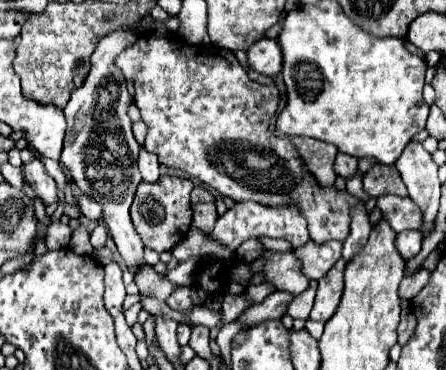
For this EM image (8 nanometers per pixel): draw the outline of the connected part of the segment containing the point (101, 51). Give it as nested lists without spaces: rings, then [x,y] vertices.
[[[137,22],[131,26],[117,28],[115,32],[99,40],[91,56],[91,70],[85,78],[85,84],[73,92],[71,100],[65,106],[67,134],[61,154],[61,164],[73,174],[73,180],[79,190],[103,206],[103,220],[131,274],[139,272],[139,268],[147,264],[143,258],[143,242],[137,236],[129,218],[129,206],[141,182],[141,174],[137,168],[141,146],[131,132],[127,108],[133,100],[127,92],[127,80],[123,72],[115,66],[115,58],[123,50],[133,46],[141,36],[141,22]]]

